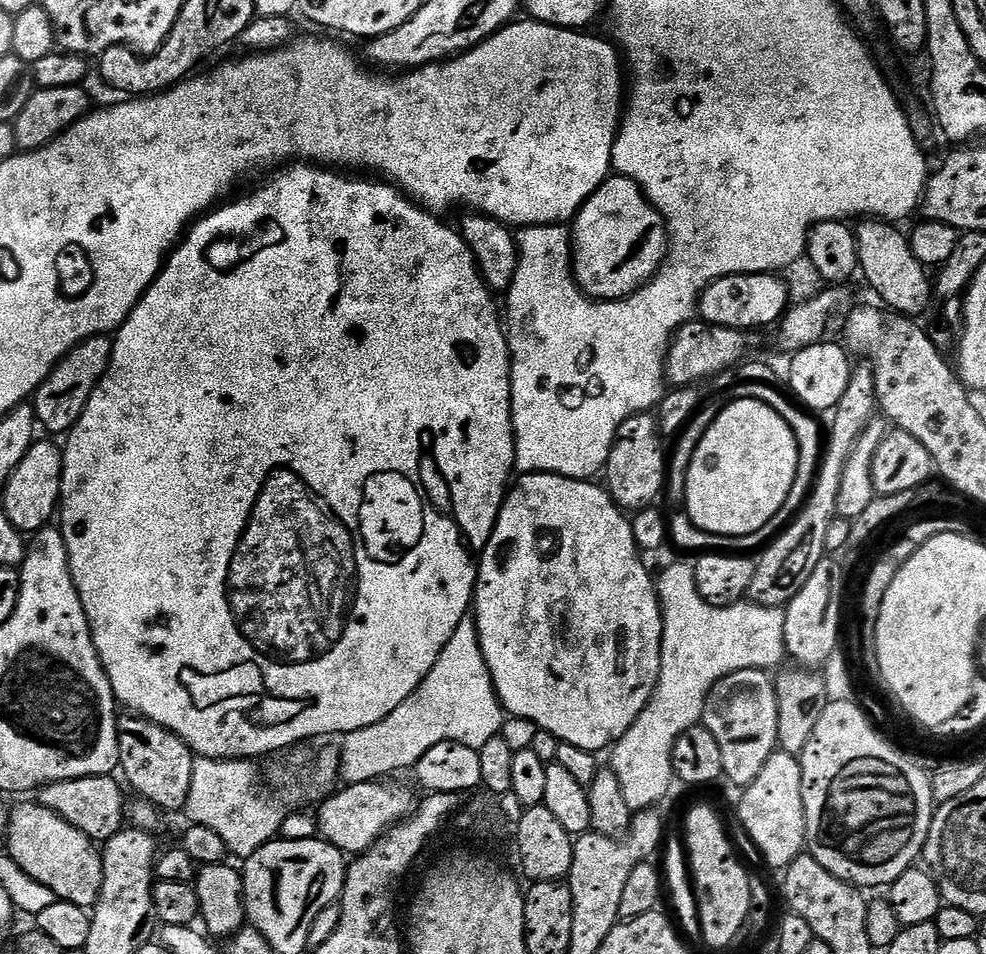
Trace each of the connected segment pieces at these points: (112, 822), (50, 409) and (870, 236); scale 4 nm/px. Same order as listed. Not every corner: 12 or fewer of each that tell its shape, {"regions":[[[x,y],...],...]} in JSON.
{"regions":[[[115,775],[46,784],[38,800],[94,842],[126,824]],[[113,337],[82,340],[36,391],[39,427],[67,434],[106,374]],[[895,223],[855,225],[859,271],[881,305],[909,318],[933,281]]]}

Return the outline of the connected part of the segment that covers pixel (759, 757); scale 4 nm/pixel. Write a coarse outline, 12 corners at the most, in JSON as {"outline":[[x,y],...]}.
{"outline":[[773,677],[722,678],[702,727],[747,788],[778,748]]}

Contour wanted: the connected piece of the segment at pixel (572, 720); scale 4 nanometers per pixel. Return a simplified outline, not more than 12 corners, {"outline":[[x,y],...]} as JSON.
{"outline":[[607,487],[505,495],[474,615],[512,716],[600,754],[664,614]]}

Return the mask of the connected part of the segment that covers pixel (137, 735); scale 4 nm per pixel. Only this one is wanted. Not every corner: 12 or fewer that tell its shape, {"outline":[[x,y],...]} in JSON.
{"outline":[[135,714],[116,721],[127,787],[161,813],[187,806],[194,753]]}

